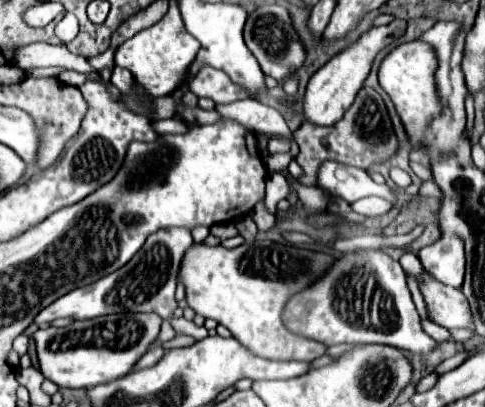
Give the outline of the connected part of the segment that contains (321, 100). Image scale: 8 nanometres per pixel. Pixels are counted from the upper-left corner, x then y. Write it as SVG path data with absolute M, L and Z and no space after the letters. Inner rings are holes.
M395 18L387 26L369 28L353 44L349 44L345 50L335 54L323 68L319 68L307 84L305 102L303 102L303 120L313 122L317 126L329 126L329 124L335 124L337 120L341 120L345 110L353 104L357 92L363 88L363 82L369 76L371 64L373 64L375 56L379 54L379 50L383 50L385 46L389 46L391 42L401 38L405 34L405 28L407 28L407 22L401 18Z

